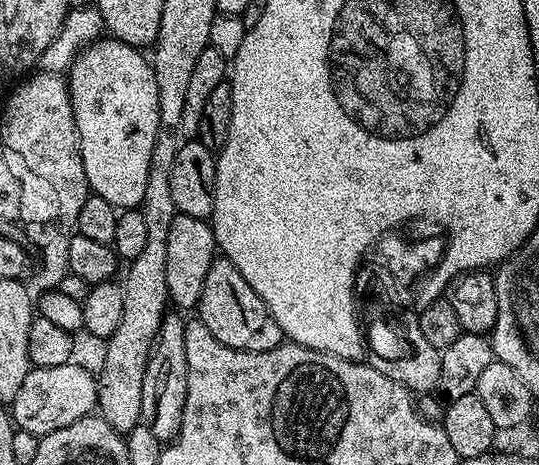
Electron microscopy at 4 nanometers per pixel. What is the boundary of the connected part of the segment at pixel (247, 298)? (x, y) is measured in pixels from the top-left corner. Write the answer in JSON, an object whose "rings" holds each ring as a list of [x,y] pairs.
{"rings":[[[222,255],[216,256],[209,267],[209,275],[205,275],[205,288],[201,291],[197,317],[205,323],[205,327],[209,327],[213,339],[237,351],[269,351],[285,341],[281,327],[277,327],[273,315],[269,315],[269,307],[261,303],[261,295],[257,295],[257,291],[245,283],[241,271],[237,271],[237,267],[233,267],[233,263]]]}

